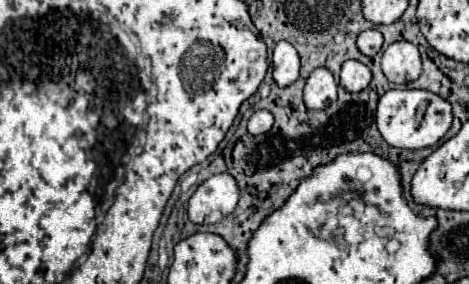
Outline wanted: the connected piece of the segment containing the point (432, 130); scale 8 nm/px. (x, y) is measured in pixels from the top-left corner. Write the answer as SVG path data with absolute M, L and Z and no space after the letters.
M393 89L387 91L377 105L377 127L383 139L399 149L423 149L435 145L451 129L451 103L423 89Z

